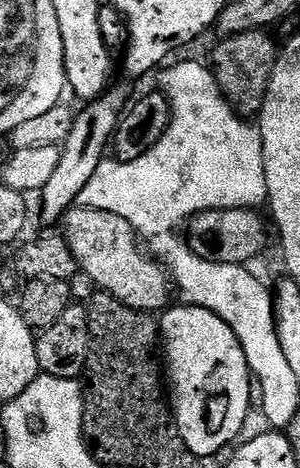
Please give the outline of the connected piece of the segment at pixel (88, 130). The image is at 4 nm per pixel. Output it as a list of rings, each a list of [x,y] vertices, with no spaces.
[[[108,89],[102,96],[88,101],[87,106],[80,114],[74,115],[71,123],[71,131],[59,151],[57,168],[53,176],[49,176],[49,184],[41,192],[43,198],[43,218],[47,222],[58,223],[65,213],[74,207],[79,201],[79,196],[85,184],[93,178],[93,172],[97,172],[99,165],[105,161],[103,154],[112,145],[115,132],[119,128],[119,119],[128,105],[126,98],[119,90]]]

